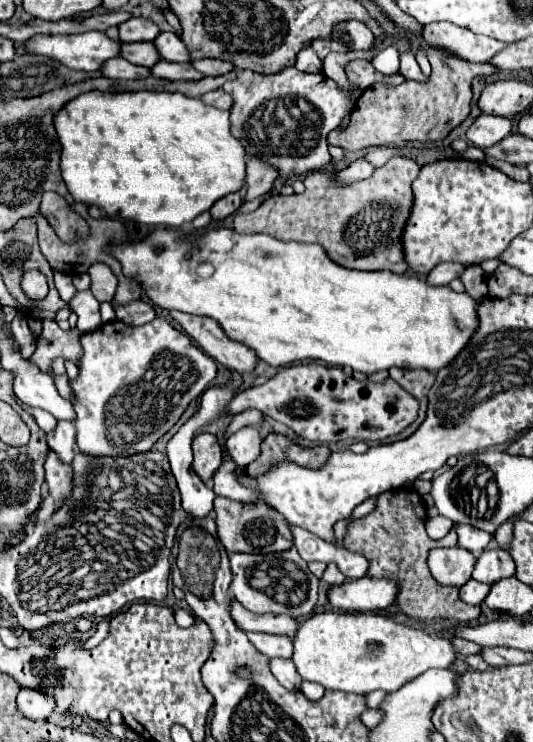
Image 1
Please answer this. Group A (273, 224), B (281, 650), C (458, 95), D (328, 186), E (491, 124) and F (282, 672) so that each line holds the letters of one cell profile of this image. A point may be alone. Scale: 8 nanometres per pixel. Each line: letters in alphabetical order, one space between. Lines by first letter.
A D
B
C
E
F

